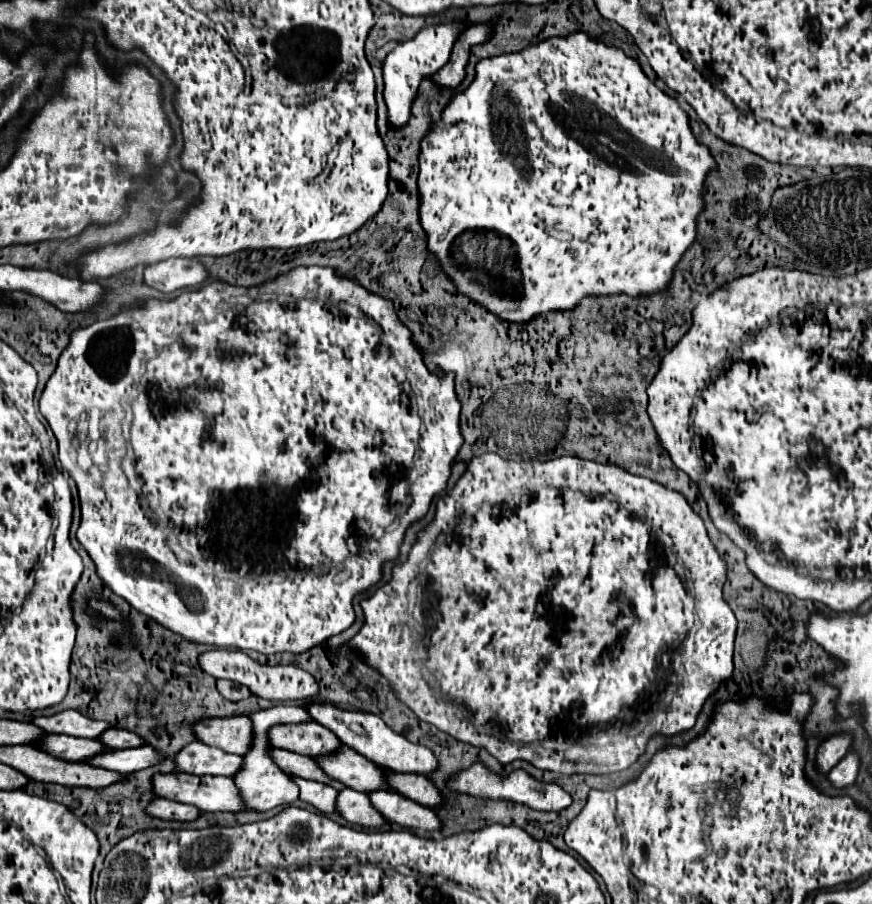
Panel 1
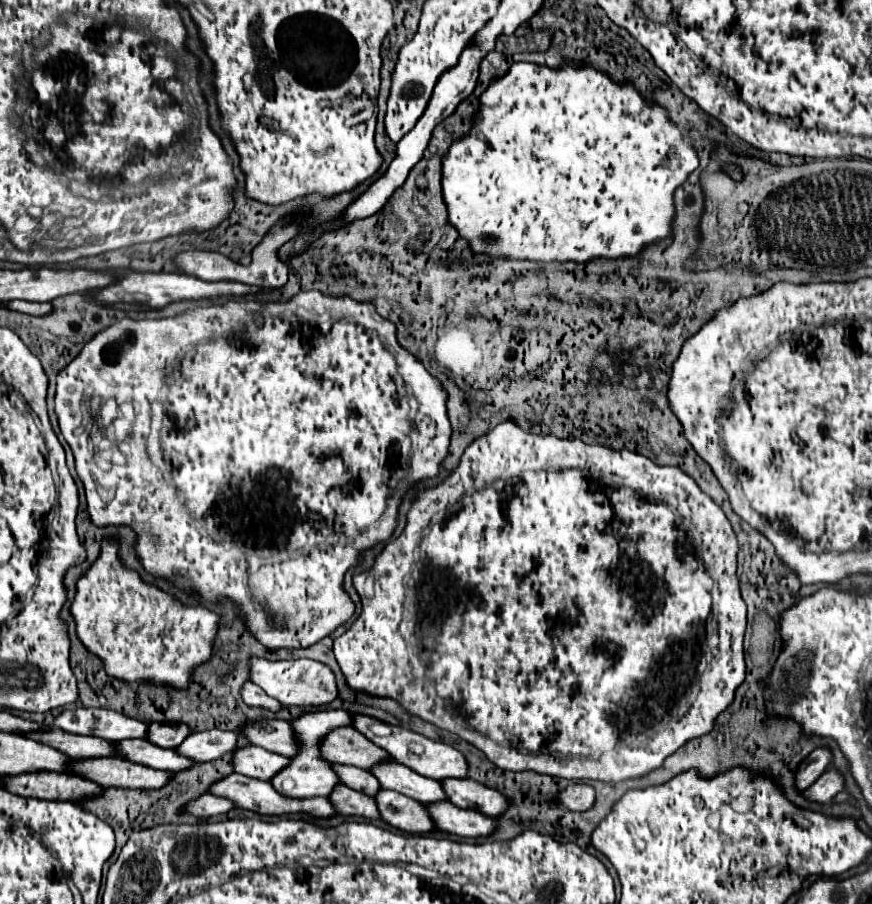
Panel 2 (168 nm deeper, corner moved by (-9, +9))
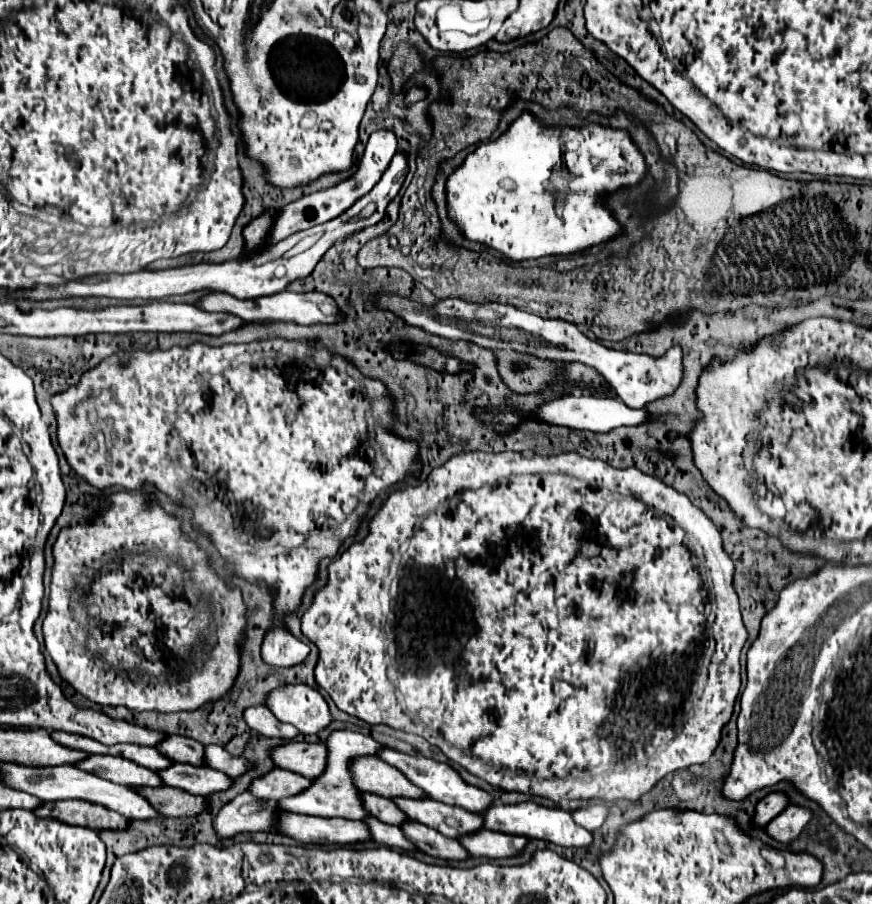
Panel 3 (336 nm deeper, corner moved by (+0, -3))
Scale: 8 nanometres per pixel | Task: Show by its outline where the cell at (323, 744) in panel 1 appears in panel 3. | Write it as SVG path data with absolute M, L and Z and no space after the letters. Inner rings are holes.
M357 758L351 764L353 780L361 792L383 798L429 798L421 788L411 784L397 768L381 758Z

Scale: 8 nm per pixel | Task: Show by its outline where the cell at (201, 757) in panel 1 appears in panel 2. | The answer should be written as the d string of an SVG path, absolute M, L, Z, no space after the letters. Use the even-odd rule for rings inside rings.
M244 746L244 748L236 748L232 750L232 768L234 772L258 778L258 780L270 780L276 772L280 772L282 768L288 766L288 758L268 752L264 748L258 746Z

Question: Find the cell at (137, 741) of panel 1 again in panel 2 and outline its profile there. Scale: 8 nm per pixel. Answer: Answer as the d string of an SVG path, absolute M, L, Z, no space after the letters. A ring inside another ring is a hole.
M152 722L148 726L146 738L152 744L158 744L160 748L176 748L178 744L182 744L182 740L190 734L186 724L160 724L160 722Z

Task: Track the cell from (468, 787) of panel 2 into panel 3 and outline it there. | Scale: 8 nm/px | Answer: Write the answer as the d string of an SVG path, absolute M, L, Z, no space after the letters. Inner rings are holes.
M521 802L521 804L513 804L513 806L495 804L483 816L485 816L485 828L495 830L495 832L527 836L527 838L539 838L539 840L553 842L553 844L565 846L565 848L587 848L587 846L593 844L593 834L587 832L585 828L577 826L573 822L571 814L567 810L561 810L561 808L541 806L537 802Z

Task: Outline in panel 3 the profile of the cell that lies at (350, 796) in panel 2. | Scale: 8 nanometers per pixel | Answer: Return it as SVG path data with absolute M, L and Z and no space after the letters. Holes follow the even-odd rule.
M373 816L365 818L365 822L369 824L369 830L371 830L371 836L373 836L375 842L385 844L385 846L389 846L389 848L403 848L403 850L407 850L407 852L415 852L415 850L417 850L417 846L413 846L397 826L383 824L383 822L379 822L379 820L373 818Z

